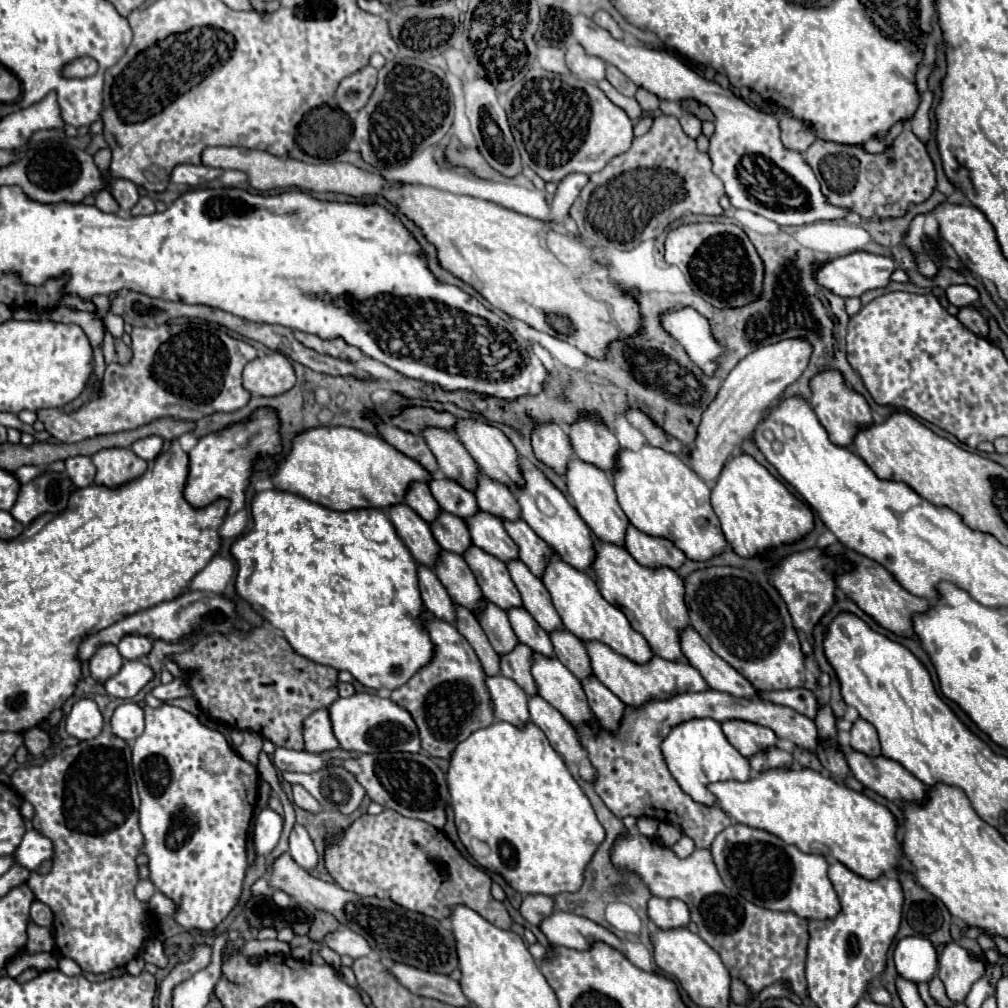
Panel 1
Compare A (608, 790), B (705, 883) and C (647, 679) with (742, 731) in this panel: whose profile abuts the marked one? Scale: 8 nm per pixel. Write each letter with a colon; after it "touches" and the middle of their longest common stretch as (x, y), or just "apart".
A: touches (753, 723)
B: apart
C: apart

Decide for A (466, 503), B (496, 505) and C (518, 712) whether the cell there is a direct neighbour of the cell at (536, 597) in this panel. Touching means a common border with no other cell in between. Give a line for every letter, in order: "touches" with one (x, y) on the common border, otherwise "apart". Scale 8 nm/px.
A: apart
B: apart
C: apart

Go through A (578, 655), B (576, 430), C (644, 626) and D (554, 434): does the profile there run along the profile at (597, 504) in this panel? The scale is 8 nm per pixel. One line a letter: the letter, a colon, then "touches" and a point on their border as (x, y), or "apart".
A: apart
B: touches (591, 463)
C: touches (609, 541)
D: touches (567, 463)

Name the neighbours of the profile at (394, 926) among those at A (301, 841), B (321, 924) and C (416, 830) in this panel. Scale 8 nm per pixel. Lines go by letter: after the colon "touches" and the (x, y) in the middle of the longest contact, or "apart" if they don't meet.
A: touches (297, 863)
B: touches (331, 915)
C: touches (387, 899)

